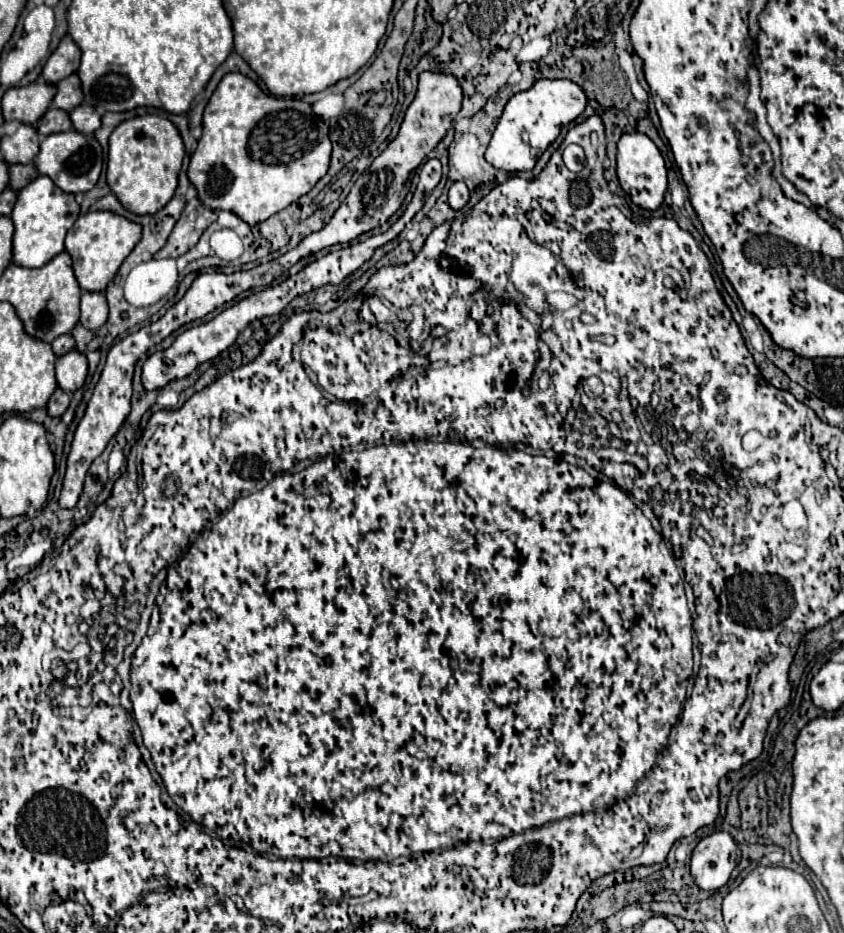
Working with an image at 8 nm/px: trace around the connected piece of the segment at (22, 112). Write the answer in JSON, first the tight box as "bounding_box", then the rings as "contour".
{"bounding_box":[1,81,55,125],"contour":[[[35,81],[27,87],[7,89],[1,99],[5,123],[21,121],[27,125],[35,125],[49,109],[53,99],[53,89],[55,87],[47,85],[45,81]]]}

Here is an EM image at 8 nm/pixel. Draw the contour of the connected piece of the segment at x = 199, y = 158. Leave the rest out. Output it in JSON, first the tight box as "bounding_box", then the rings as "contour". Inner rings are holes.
{"bounding_box":[187,73,329,225],"contour":[[[229,73],[219,81],[209,103],[205,105],[203,135],[191,155],[187,177],[195,185],[197,197],[205,207],[213,211],[231,211],[241,221],[257,225],[311,191],[311,187],[327,173],[329,157],[329,127],[311,111],[309,103],[291,97],[283,99],[267,95],[249,77]]]}

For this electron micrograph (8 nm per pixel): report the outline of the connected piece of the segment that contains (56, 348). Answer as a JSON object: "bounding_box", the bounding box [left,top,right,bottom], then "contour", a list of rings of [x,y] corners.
{"bounding_box":[51,335,73,357],"contour":[[[61,335],[61,337],[57,337],[57,341],[51,343],[51,349],[53,349],[53,353],[55,353],[57,357],[69,353],[69,351],[73,349],[73,337],[71,337],[71,335]]]}

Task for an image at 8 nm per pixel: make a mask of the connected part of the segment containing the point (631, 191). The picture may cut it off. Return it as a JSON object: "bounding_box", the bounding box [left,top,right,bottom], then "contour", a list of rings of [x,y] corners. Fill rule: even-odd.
{"bounding_box":[617,133,667,211],"contour":[[[625,133],[617,143],[617,177],[623,191],[631,197],[635,205],[641,209],[655,211],[663,203],[663,195],[667,189],[667,169],[665,161],[655,147],[655,143],[645,133]]]}

